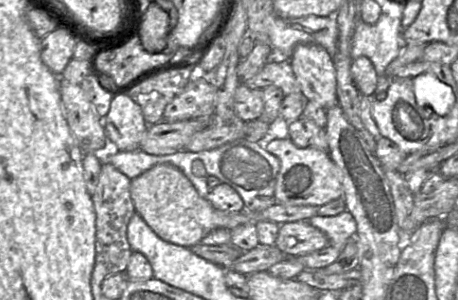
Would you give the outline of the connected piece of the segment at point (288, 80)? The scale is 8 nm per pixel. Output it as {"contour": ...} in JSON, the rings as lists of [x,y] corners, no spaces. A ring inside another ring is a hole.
{"contour":[[[289,60],[268,62],[258,74],[247,81],[242,81],[241,84],[260,90],[271,85],[276,86],[283,91],[285,96],[301,93]]]}

